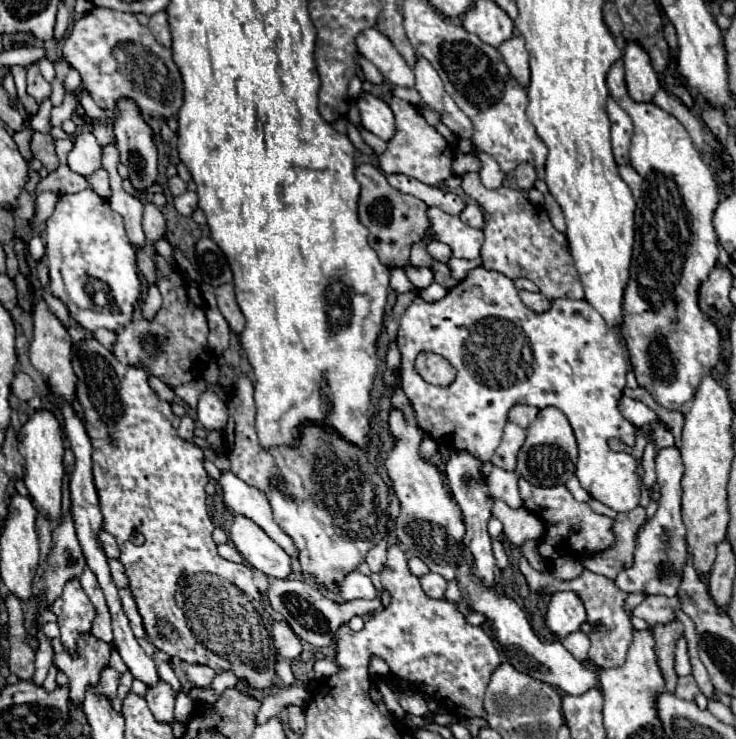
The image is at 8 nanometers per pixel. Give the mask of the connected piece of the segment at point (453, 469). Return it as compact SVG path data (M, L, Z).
M450 449L450 457L446 459L446 477L450 483L450 491L456 499L456 503L462 509L464 523L466 523L466 535L464 535L464 545L472 551L474 555L474 575L478 575L486 585L494 585L494 555L492 555L492 539L486 531L486 523L492 517L492 497L488 495L488 485L486 477L482 473L482 461L474 457L472 453Z

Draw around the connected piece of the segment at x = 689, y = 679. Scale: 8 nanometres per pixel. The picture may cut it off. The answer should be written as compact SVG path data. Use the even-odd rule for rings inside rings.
M686 675L686 677L680 677L680 679L678 679L676 695L678 695L680 699L688 699L688 701L692 701L696 693L698 693L698 685L696 685L694 675Z

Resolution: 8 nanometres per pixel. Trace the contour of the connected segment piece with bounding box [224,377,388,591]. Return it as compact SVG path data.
M242 377L228 399L228 427L224 431L226 435L226 449L230 459L230 471L238 475L244 483L256 487L262 491L274 513L274 521L294 539L298 551L300 551L300 567L304 577L314 579L316 583L336 589L334 583L340 581L348 571L358 569L358 565L364 561L364 555L368 549L372 549L380 537L386 533L386 507L388 507L388 487L376 473L376 465L372 463L370 455L346 441L340 439L332 429L318 427L318 425L306 425L302 431L302 441L298 447L274 447L270 451L264 451L256 437L254 427L254 399L252 399L254 387L250 379Z

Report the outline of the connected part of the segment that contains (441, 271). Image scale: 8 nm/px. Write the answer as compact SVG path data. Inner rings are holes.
M436 263L436 265L432 265L432 271L434 271L434 275L436 275L436 281L438 281L442 287L452 289L454 285L458 285L458 281L456 281L456 279L452 277L452 273L450 273L448 263Z

